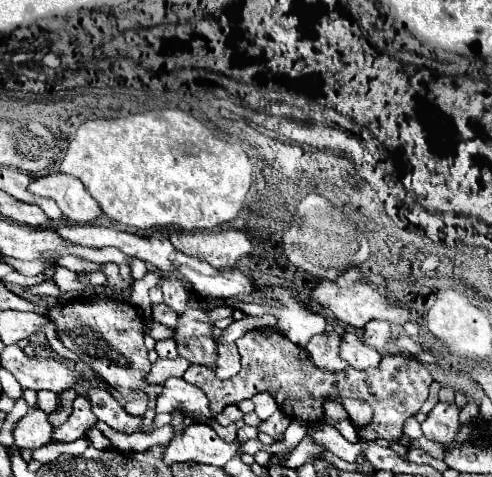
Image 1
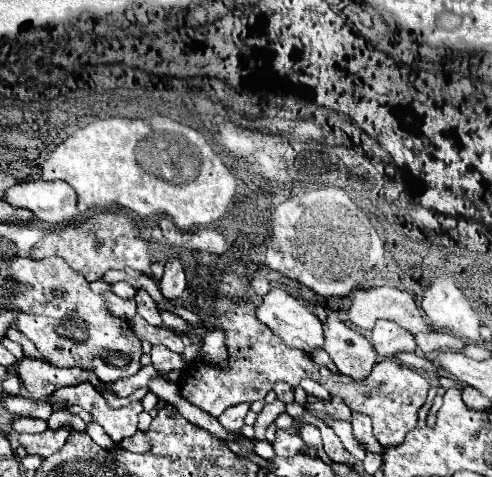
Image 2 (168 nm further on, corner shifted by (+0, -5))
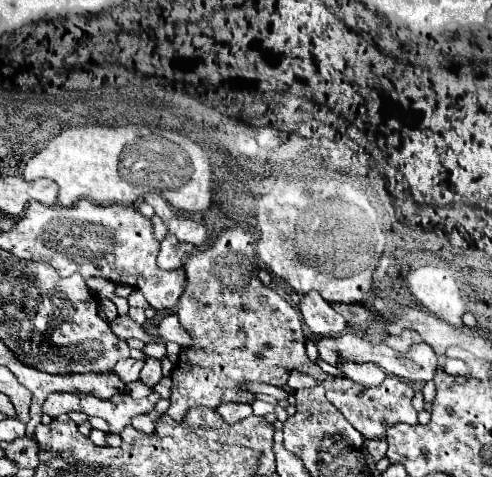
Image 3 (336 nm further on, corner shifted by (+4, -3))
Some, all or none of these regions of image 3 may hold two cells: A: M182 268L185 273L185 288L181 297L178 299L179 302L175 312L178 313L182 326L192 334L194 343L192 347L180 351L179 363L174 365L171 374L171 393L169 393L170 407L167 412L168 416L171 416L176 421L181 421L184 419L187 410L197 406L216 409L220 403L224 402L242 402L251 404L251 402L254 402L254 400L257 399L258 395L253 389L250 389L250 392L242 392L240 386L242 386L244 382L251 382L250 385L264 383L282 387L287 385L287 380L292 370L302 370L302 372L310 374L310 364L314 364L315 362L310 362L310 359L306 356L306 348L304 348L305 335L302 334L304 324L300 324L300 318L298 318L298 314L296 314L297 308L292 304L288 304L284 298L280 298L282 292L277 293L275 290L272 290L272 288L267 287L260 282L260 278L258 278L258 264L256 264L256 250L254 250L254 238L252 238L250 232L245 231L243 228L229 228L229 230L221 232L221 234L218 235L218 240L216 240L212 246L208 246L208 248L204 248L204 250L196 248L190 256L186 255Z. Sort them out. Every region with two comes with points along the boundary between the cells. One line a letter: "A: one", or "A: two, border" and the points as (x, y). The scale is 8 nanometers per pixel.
A: one

